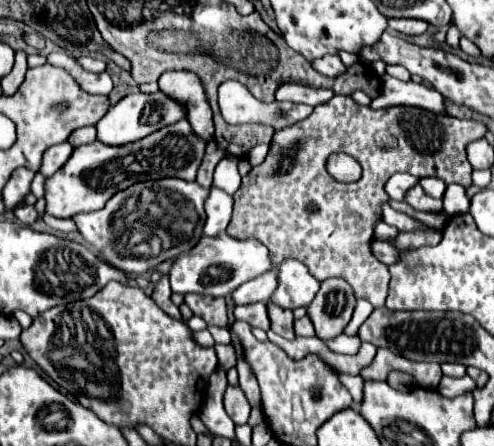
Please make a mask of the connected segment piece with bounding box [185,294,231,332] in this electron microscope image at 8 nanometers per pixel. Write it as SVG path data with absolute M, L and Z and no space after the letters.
M187 294L185 304L193 310L193 314L201 316L207 324L223 326L231 332L225 298L211 298L211 296L203 296L203 294Z

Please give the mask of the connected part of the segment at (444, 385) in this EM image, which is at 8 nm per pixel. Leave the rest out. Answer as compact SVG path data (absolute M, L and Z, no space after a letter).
M443 376L441 378L441 384L437 386L437 392L447 396L447 398L455 398L463 392L469 392L475 388L475 382L469 378L469 376L463 376L463 378L449 378L449 376Z

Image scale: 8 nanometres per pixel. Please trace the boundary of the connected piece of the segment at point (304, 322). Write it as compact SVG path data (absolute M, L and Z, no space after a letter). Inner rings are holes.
M307 316L295 320L295 336L315 336L313 324L311 324L311 320Z

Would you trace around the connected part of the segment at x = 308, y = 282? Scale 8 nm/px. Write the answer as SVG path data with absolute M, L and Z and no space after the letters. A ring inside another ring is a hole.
M285 260L279 266L279 288L271 296L273 304L281 308L299 308L309 306L319 290L319 280L311 276L305 264L297 260Z

